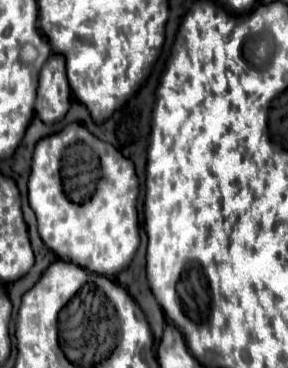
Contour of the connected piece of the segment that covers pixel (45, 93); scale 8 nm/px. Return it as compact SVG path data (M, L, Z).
M51 55L39 75L35 115L47 123L59 123L71 105L71 89L61 55Z

